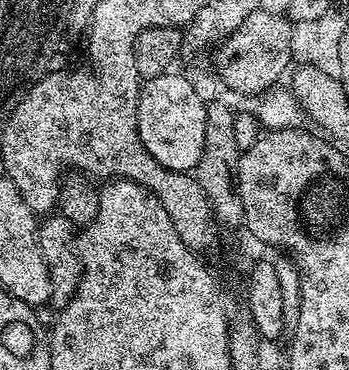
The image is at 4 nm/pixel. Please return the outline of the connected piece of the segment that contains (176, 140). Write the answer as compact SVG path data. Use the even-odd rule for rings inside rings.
M152 75L140 86L137 129L145 149L165 169L194 172L205 149L207 103L183 75Z

